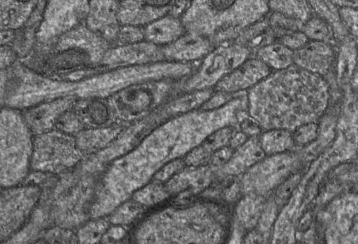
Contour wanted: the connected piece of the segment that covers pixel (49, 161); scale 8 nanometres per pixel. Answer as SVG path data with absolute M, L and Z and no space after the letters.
M55 128L33 135L30 170L59 175L73 169L83 157L77 148L75 136Z

